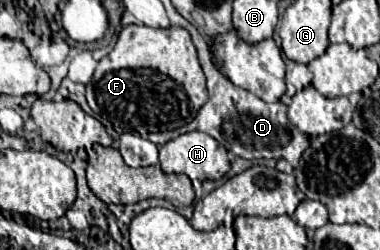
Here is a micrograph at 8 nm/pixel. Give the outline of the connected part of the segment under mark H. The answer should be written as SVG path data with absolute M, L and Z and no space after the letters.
M187 132L181 134L167 144L159 146L159 164L163 172L183 172L191 180L219 180L229 172L229 158L227 158L227 148L219 144L215 138L211 138L205 132Z

